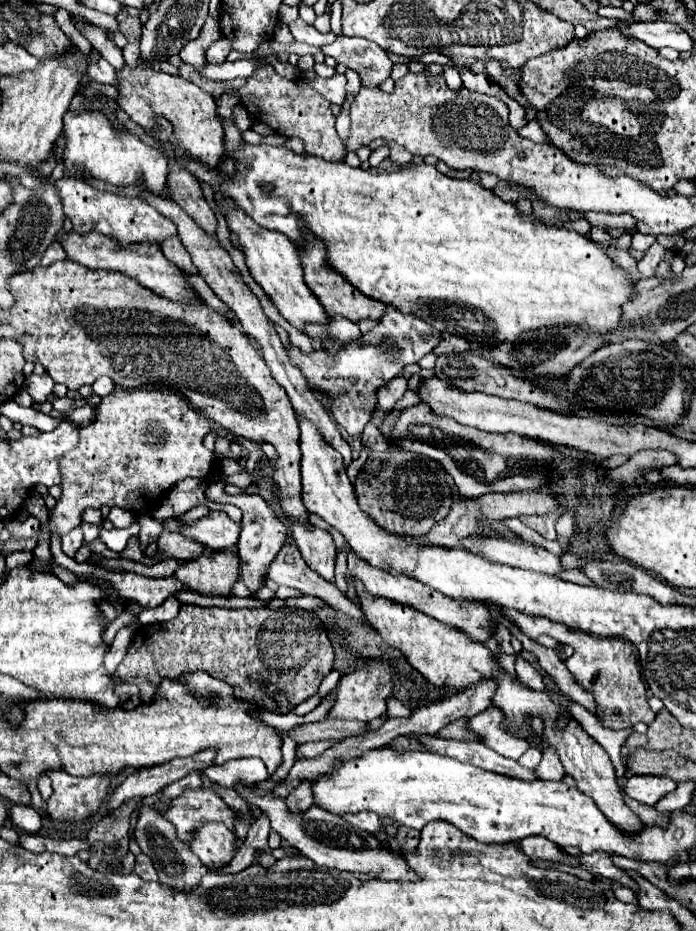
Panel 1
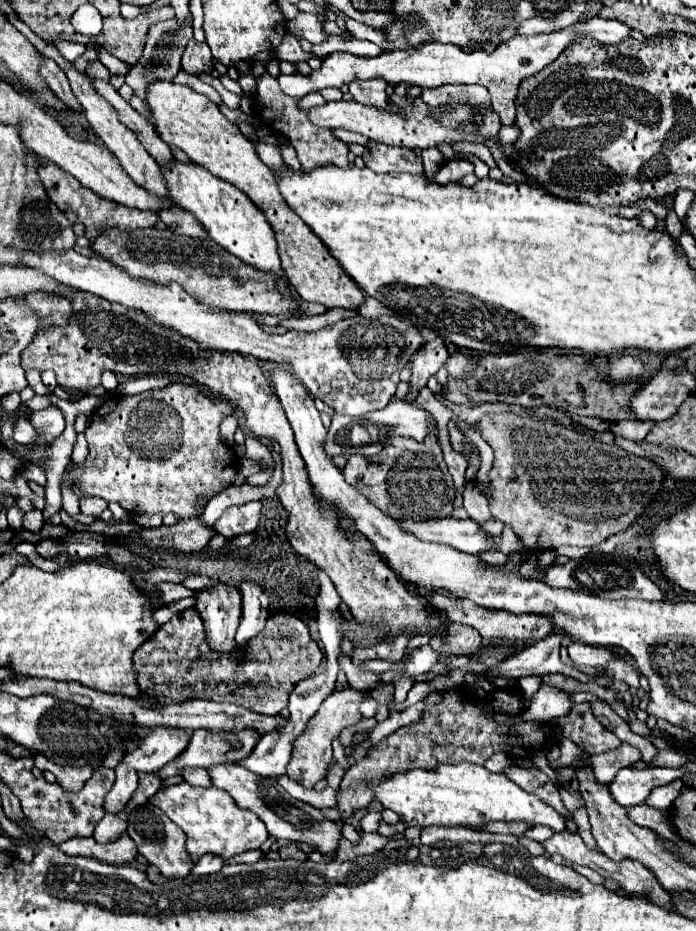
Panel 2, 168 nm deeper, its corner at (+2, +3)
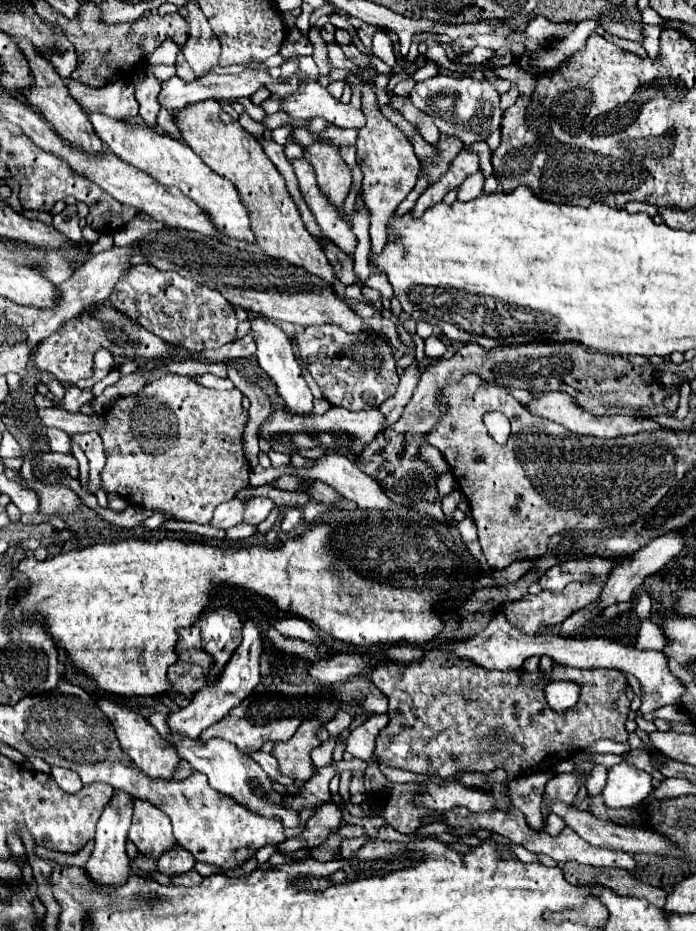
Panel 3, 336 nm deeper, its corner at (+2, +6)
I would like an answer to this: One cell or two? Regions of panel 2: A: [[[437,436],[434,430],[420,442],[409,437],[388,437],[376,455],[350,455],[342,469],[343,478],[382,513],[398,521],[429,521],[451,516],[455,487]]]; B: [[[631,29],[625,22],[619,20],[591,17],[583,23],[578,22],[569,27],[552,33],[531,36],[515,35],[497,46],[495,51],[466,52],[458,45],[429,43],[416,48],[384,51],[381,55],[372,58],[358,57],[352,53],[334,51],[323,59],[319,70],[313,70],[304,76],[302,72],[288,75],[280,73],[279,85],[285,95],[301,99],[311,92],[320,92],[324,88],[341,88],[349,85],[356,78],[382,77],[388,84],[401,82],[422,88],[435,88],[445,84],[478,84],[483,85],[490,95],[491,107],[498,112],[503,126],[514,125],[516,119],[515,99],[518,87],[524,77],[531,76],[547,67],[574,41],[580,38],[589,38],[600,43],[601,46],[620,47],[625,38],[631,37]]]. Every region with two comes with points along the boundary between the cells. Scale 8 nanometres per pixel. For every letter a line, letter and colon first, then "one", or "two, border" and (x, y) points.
A: one
B: one

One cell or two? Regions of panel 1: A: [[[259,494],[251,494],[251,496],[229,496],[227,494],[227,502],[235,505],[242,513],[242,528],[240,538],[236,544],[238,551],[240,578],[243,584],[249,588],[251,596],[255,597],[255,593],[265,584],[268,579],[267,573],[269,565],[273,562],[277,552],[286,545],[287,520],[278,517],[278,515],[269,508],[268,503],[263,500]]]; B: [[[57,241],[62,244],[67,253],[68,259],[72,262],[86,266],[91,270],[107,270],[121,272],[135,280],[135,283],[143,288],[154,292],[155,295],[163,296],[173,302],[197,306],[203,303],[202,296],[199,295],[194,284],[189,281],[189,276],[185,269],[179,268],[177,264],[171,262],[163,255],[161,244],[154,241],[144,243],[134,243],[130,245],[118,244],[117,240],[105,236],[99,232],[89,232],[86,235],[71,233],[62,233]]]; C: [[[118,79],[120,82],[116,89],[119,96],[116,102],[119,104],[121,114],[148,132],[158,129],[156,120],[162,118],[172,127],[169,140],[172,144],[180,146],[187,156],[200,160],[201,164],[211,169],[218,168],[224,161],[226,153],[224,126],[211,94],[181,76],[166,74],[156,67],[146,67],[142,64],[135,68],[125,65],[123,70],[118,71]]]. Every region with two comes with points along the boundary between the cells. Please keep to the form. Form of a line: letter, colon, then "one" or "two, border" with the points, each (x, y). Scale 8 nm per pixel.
A: one
B: one
C: one

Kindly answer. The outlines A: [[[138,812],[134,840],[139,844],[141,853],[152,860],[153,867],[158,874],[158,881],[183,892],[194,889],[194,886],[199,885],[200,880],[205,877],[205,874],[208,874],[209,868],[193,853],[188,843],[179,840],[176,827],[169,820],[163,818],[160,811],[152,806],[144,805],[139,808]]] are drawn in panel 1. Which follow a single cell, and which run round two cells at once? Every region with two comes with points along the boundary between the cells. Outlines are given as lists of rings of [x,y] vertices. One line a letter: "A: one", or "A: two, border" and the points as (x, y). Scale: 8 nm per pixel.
A: one

